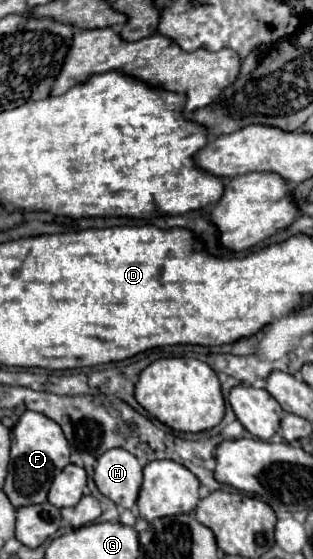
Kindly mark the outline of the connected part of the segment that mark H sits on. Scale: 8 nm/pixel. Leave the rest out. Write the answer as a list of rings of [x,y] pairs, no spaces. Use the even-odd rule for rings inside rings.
[[[109,449],[97,459],[97,489],[125,509],[133,509],[143,483],[143,467],[125,449]]]

